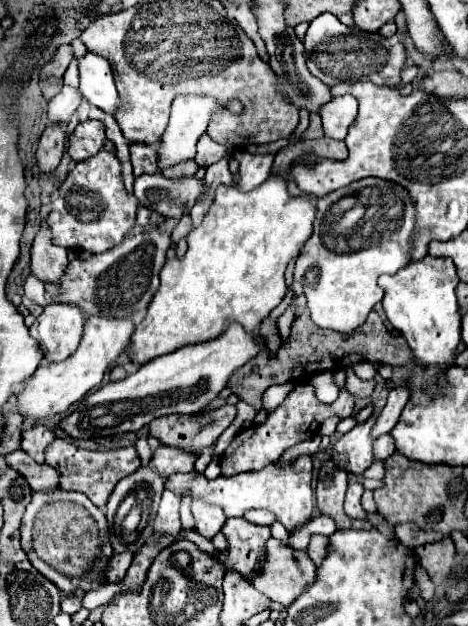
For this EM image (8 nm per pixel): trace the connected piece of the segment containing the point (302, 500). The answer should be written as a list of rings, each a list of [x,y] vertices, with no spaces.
[[[300,456],[288,468],[276,468],[274,464],[270,464],[262,470],[242,472],[242,474],[234,474],[230,478],[218,476],[214,480],[208,480],[200,472],[172,474],[166,482],[166,488],[178,496],[184,496],[184,492],[190,492],[192,496],[202,498],[206,504],[220,506],[228,518],[244,516],[244,512],[250,508],[270,510],[278,516],[278,520],[286,526],[288,532],[304,526],[310,520],[310,516],[314,514],[314,504],[316,504],[314,490],[312,490],[312,458],[310,456]]]

